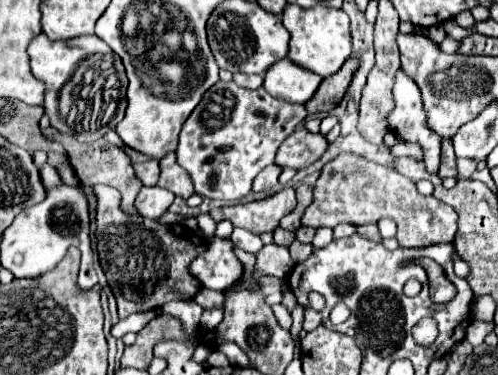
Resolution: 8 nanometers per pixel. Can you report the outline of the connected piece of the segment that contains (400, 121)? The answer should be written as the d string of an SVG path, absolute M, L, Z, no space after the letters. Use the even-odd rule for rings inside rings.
M398 69L396 77L394 77L394 109L388 113L388 127L390 127L392 133L402 137L406 143L418 143L424 151L424 161L426 161L428 173L432 173L432 175L438 173L438 167L440 167L440 137L436 133L432 133L432 129L428 129L428 117L424 113L420 89L418 89L416 81L412 81L412 77L408 77L404 73L404 69Z

